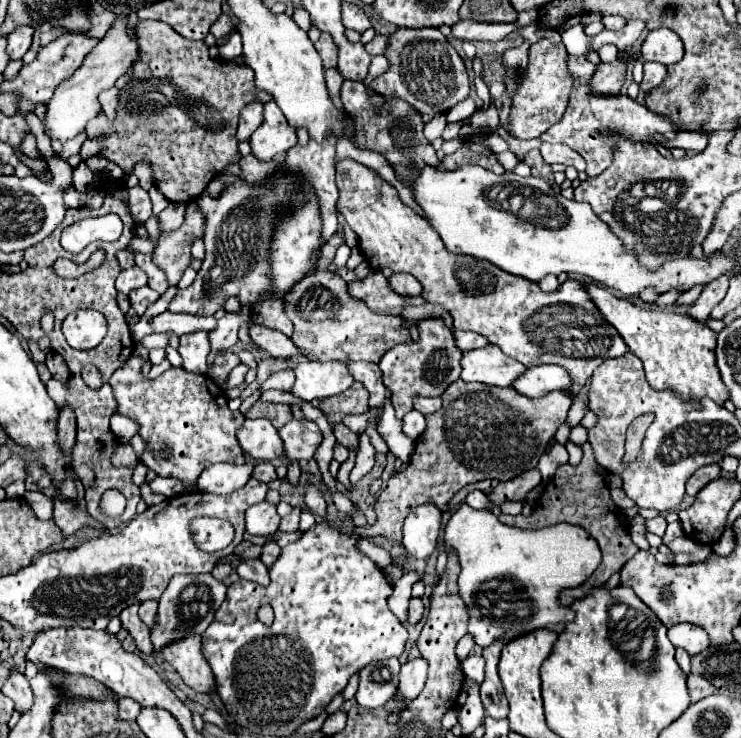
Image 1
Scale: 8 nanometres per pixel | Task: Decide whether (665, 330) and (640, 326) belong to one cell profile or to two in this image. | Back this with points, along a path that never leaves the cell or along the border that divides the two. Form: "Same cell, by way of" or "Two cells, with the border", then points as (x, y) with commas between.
Same cell, by way of (652, 327)

